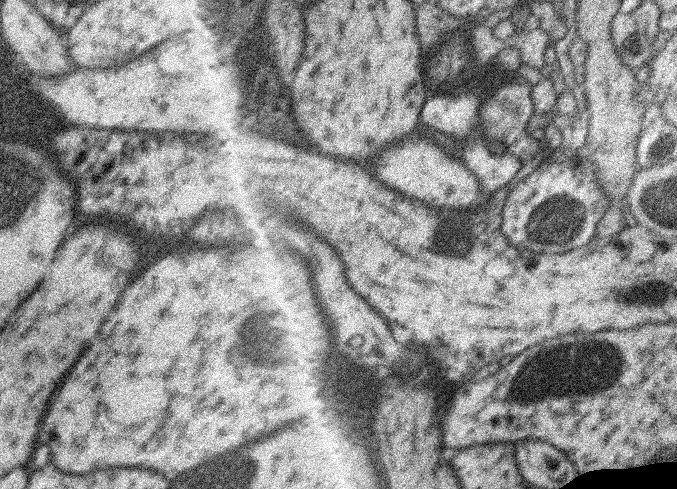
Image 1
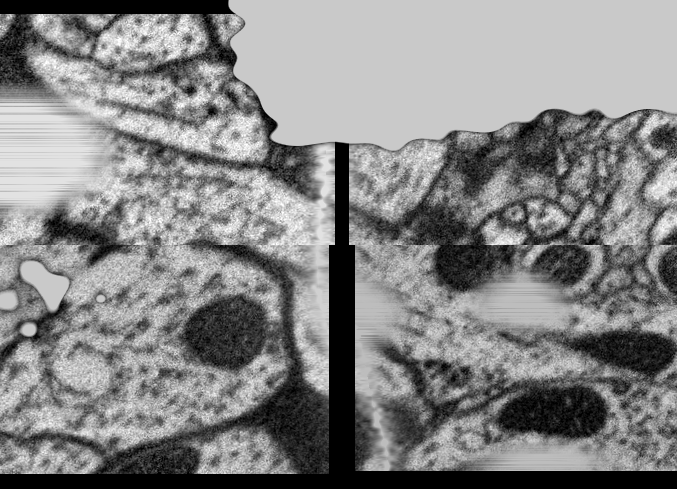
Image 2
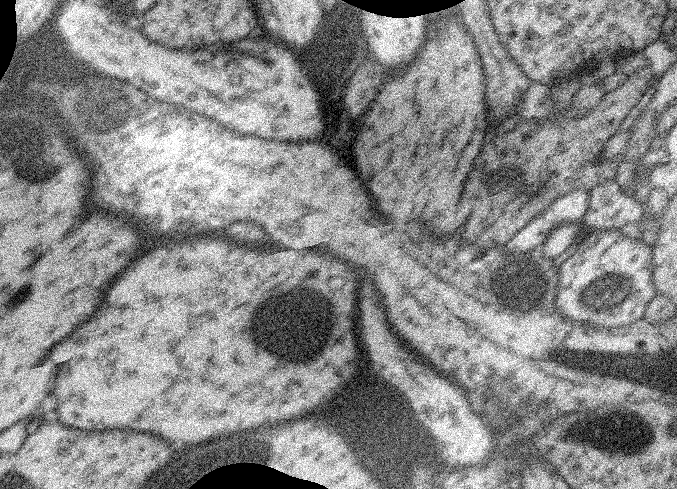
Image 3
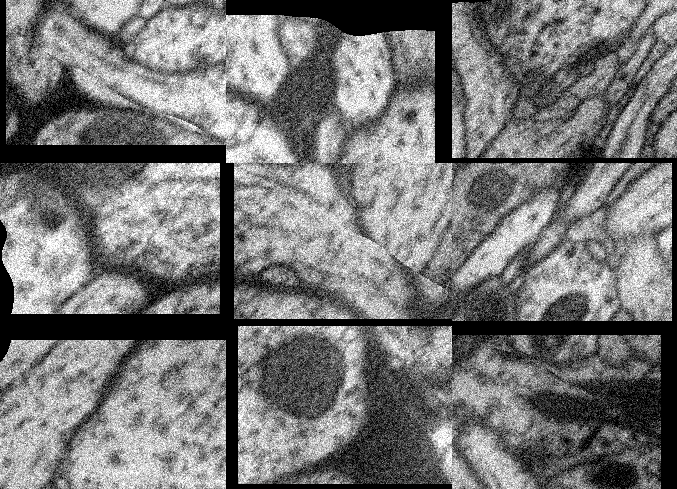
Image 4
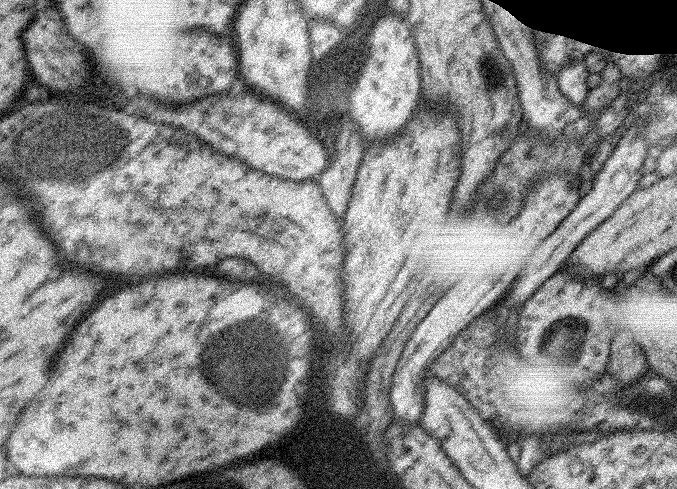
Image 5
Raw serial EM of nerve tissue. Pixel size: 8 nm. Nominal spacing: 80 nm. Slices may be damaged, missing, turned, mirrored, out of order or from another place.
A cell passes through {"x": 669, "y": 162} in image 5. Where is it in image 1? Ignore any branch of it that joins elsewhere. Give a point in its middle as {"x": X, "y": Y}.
{"x": 636, "y": 25}

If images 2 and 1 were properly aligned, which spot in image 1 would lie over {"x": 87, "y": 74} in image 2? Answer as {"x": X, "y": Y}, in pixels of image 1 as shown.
{"x": 66, "y": 81}

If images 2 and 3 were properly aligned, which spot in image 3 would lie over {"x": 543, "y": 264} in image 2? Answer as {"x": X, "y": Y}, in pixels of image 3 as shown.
{"x": 597, "y": 285}

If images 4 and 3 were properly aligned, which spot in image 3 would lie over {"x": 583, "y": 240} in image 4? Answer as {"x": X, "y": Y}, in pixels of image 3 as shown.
{"x": 620, "y": 228}

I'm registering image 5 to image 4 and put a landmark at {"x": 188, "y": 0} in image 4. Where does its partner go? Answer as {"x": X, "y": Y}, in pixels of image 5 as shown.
{"x": 191, "y": 17}

